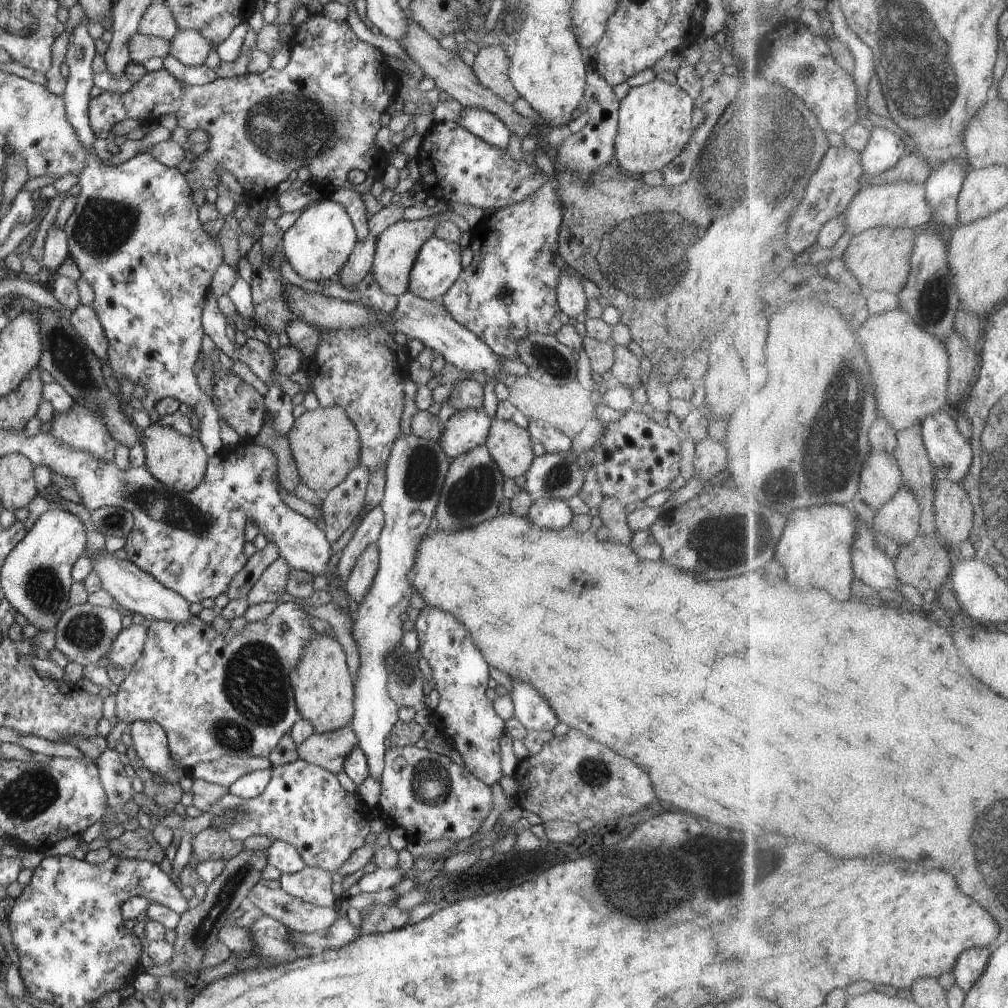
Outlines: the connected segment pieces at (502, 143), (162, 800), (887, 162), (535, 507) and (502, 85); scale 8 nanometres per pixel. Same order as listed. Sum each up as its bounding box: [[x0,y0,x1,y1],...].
[[457,108,512,150],[126,746,183,812],[862,126,908,177],[526,497,572,530],[471,45,520,104]]

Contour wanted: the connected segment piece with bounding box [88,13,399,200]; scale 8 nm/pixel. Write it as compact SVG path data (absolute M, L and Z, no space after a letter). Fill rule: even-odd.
M323 13L310 16L305 22L302 22L298 29L294 31L291 36L292 40L296 40L295 48L291 50L290 62L286 64L282 70L275 70L274 68L268 68L262 73L248 73L242 74L242 76L235 76L234 78L216 78L214 82L204 85L188 85L179 82L172 74L169 74L165 69L158 70L158 72L145 72L144 75L134 84L132 88L126 94L118 94L114 92L100 93L99 96L91 98L88 106L88 119L90 122L90 128L94 130L94 135L98 140L106 140L110 138L113 127L126 119L136 119L144 123L156 123L160 117L166 114L174 114L178 119L178 125L188 131L204 130L210 140L208 140L208 150L204 152L200 157L196 158L194 162L190 164L190 170L186 172L186 178L188 178L188 184L192 188L193 193L205 192L210 188L218 187L220 180L220 174L216 172L216 166L220 166L224 172L230 172L238 182L242 185L245 194L251 199L266 198L266 196L274 194L277 187L281 182L287 180L291 172L299 172L302 166L307 166L310 169L312 175L310 184L315 185L322 194L329 195L336 188L346 188L358 192L361 196L370 192L374 182L381 180L386 169L386 154L382 150L378 150L379 147L374 143L374 138L378 130L382 127L380 117L387 111L390 105L390 100L394 98L394 94L397 94L398 82L394 82L392 78L392 70L388 68L388 62L386 56L383 55L381 50L374 46L362 42L352 31L352 28L347 21L342 20L330 20L330 18L324 16ZM352 170L360 170L366 174L366 179L362 184L353 184L348 179L348 174Z

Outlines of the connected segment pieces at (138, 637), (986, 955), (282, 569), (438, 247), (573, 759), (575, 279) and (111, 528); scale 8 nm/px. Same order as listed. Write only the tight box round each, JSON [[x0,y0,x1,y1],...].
[[106,624,148,668],[955,947,993,993],[247,556,291,606],[408,236,463,301],[513,729,654,824],[557,266,588,318],[91,506,133,537]]

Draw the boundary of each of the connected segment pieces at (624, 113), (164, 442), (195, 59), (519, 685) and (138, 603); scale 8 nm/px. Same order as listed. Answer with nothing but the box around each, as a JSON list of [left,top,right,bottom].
[[614,79,695,178],[141,423,209,492],[169,30,212,66],[509,680,559,730],[91,552,194,624]]

